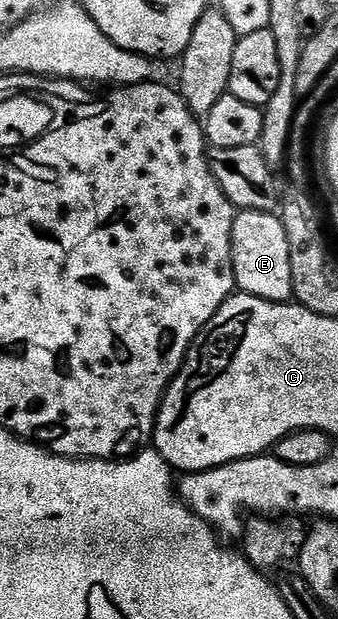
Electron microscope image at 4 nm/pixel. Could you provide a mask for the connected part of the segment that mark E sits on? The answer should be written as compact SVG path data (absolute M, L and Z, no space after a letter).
M244 209L235 218L233 235L235 251L235 283L242 292L266 301L290 302L295 295L295 276L291 262L291 239L283 226L282 216L266 209Z

